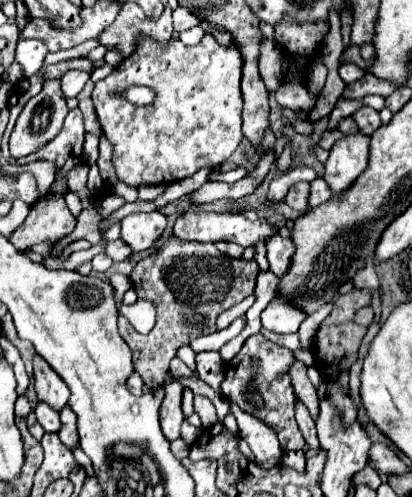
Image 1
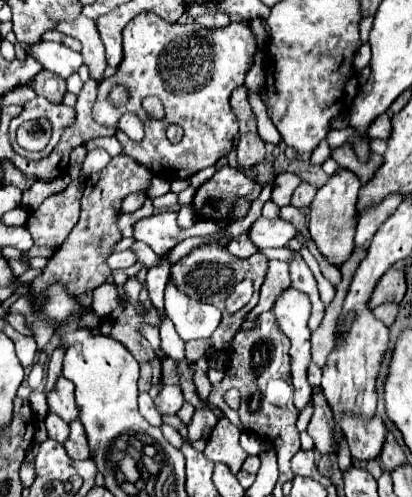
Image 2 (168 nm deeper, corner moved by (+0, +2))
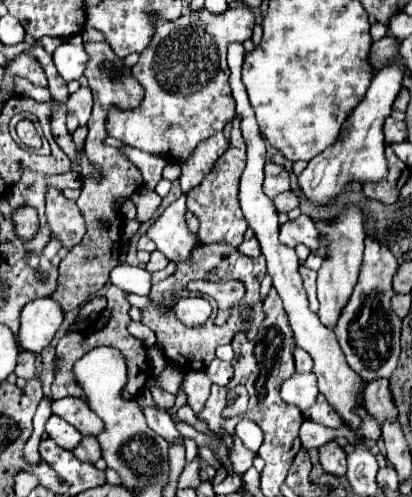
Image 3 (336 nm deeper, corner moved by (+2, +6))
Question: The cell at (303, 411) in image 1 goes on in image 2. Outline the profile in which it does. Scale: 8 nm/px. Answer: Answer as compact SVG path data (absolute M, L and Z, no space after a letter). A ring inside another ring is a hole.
M286 288L274 302L270 310L278 322L278 328L290 338L292 348L292 382L294 382L294 406L298 412L302 412L312 398L312 386L306 380L306 366L310 364L310 330L308 330L308 318L310 318L310 300L306 294L298 292L296 288Z

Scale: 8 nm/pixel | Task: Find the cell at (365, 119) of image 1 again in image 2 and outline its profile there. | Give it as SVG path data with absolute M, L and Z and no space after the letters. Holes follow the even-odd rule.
M380 114L380 118L376 118L372 122L372 126L368 126L368 134L370 138L388 138L390 136L390 118L386 114Z

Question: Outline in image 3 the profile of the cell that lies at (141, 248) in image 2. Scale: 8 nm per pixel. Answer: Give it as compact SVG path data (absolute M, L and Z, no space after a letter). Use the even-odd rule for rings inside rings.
M156 250L156 252L152 252L152 254L150 254L150 262L148 262L148 266L146 266L146 268L148 268L150 272L158 272L158 270L166 268L166 266L168 266L168 262L170 262L170 260L168 260L162 252L158 252L158 250Z

